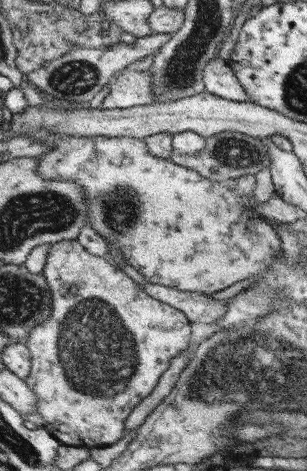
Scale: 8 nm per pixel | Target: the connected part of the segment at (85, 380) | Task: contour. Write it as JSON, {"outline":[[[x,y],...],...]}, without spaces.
{"outline":[[[76,240],[61,241],[50,247],[47,262],[44,266],[43,275],[47,278],[49,285],[53,288],[53,315],[45,320],[44,324],[37,326],[31,332],[27,342],[31,350],[32,372],[25,380],[28,386],[37,394],[37,413],[46,422],[45,428],[63,445],[74,447],[106,447],[115,445],[118,440],[124,437],[126,421],[134,409],[154,392],[162,375],[169,370],[173,360],[188,350],[190,338],[192,338],[192,323],[182,309],[174,308],[174,305],[158,300],[150,296],[140,284],[136,283],[130,276],[127,276],[116,264],[110,263],[106,258],[90,254],[80,242]]]}

